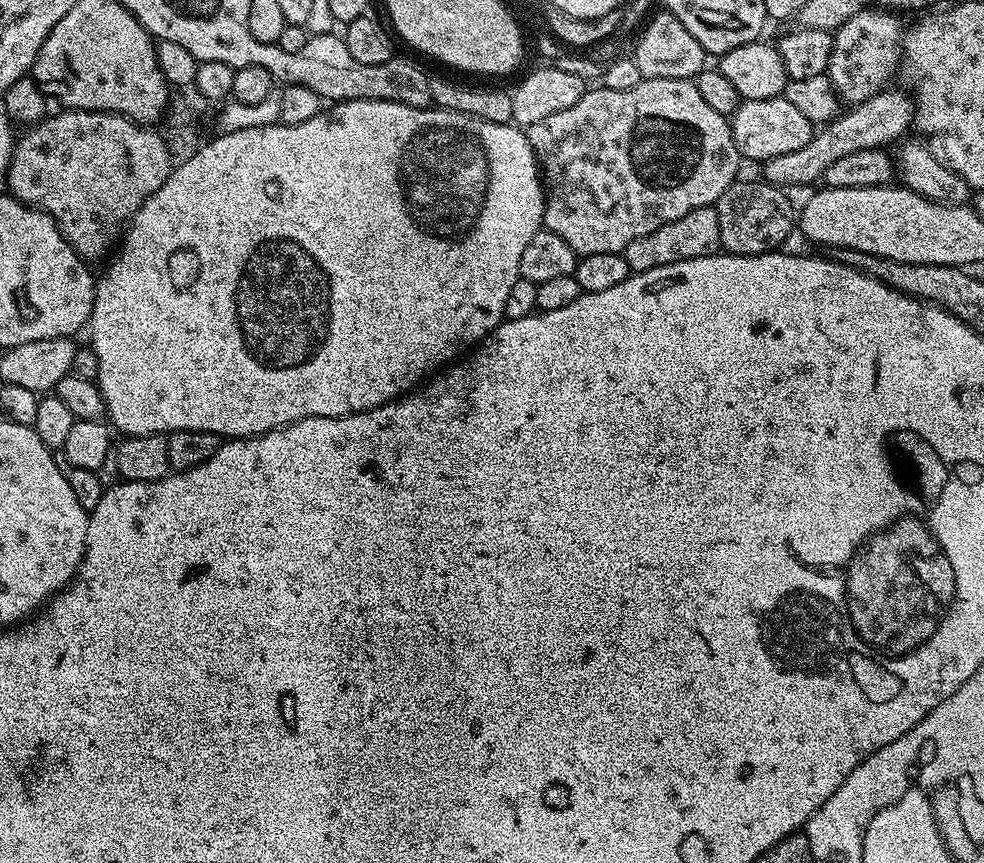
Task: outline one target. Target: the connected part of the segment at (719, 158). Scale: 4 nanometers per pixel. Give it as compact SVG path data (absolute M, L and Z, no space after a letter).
M641 78L638 86L633 86L631 90L610 90L603 86L589 87L582 94L582 98L578 98L578 102L570 106L570 110L558 110L558 114L549 114L539 122L527 125L526 135L536 155L536 163L540 166L540 175L544 182L546 199L543 227L549 232L558 234L558 238L562 238L566 246L574 249L577 257L607 252L623 253L624 248L630 246L630 242L634 242L634 238L642 238L642 234L650 234L650 230L658 230L658 226L666 226L666 222L683 218L685 214L690 214L690 210L713 207L716 199L731 184L737 183L736 171L739 170L740 164L742 165L740 152L734 146L729 117L718 114L718 110L713 110L706 103L706 98L698 94L696 83L678 78L654 78L653 80Z

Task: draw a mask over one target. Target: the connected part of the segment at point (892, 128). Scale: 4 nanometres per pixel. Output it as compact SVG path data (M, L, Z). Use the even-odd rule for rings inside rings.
M885 87L875 92L870 99L861 104L849 107L848 113L837 115L828 121L813 135L811 142L802 146L802 150L793 150L790 154L778 154L774 158L763 161L763 179L777 188L793 190L803 184L819 181L827 167L838 158L846 158L846 154L854 154L854 150L870 150L884 148L888 144L895 145L907 128L914 124L914 100L903 87Z

